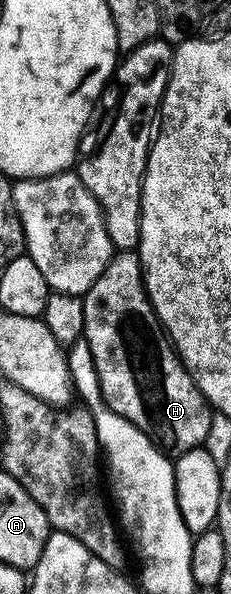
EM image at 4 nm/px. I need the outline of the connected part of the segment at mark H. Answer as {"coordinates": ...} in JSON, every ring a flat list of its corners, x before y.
{"coordinates":[[118,251,111,258,110,263,104,269,104,273,100,273,100,277,96,282,86,290,82,304,84,305,84,325,86,326,84,343,90,346,90,355,94,358,94,371,98,374,99,385,102,386,101,402,111,407,116,413,120,413,120,417,132,421,132,425,136,425,136,429,143,431,158,446,159,451,167,457,177,457,185,451,192,450,193,447,203,446,208,437,208,425,210,424,212,408,202,395,200,388,194,384,193,375,186,370,185,363,178,358,178,352,175,351,174,344,170,342,162,324,158,321,158,314,154,311,154,306,150,304,150,298,146,296,146,283,142,279,142,261,137,254,134,251]]}

